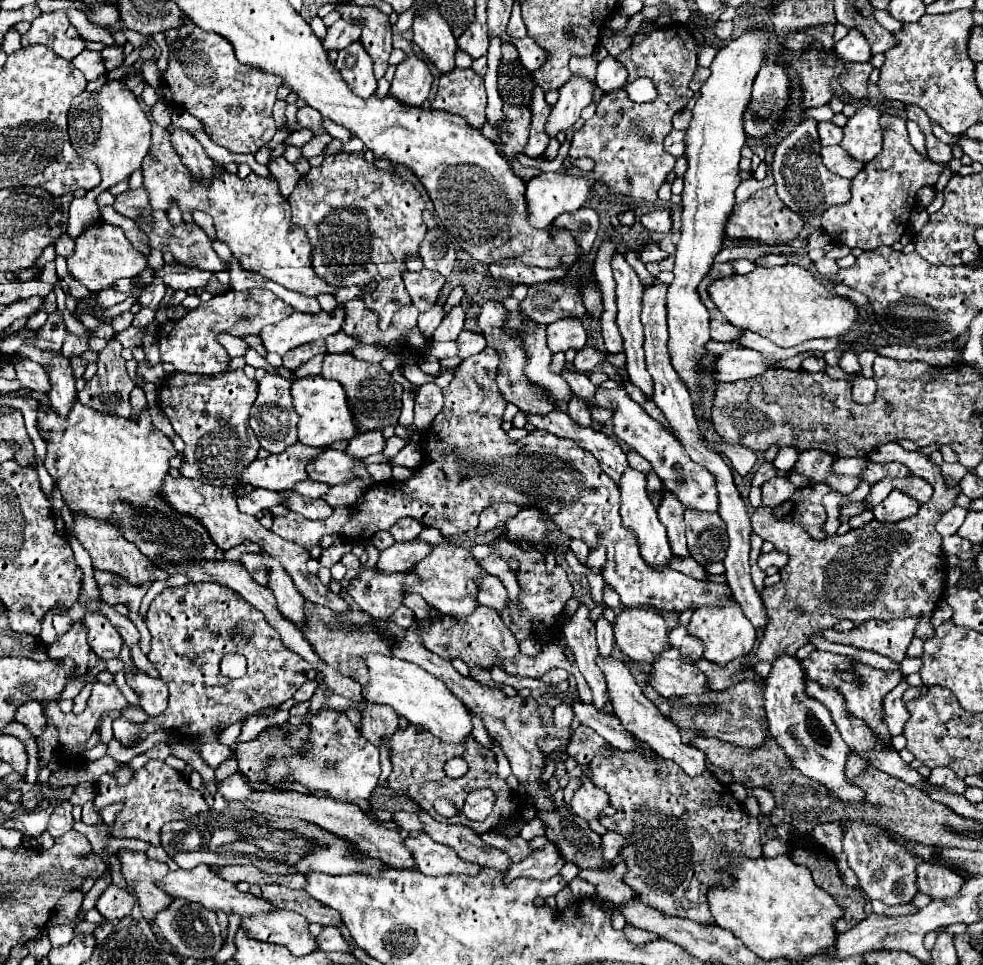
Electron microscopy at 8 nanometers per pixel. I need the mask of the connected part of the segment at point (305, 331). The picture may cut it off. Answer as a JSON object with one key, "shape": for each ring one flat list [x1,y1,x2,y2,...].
{"shape":[[336,306,332,314,318,312,318,314,302,314,294,312,282,322,274,326,266,326,262,330,260,338,268,352,276,352,284,356,288,350,294,350,296,346,302,346,306,342,324,340,336,332,342,330,342,324,346,320,346,312,342,306]]}

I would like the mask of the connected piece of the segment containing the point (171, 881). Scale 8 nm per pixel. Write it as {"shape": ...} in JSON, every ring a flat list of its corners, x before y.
{"shape":[[196,866,192,870,178,870,169,871,166,874,166,878,158,884,162,886,168,894,174,894,176,898,186,898,188,902,198,902,202,904,204,908,212,910,212,912,226,912,226,914,238,914,238,916,254,916,254,914,266,914,266,912,272,912,276,910,278,906,272,904,270,900,264,900,262,896,254,896,252,892,240,892,234,882,228,882,224,878,218,878,210,866]]}

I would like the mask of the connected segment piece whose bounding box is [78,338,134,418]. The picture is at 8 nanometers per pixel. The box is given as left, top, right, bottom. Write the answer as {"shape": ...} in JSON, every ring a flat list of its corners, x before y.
{"shape":[[112,338,108,346,98,354,98,372,92,380,86,382,86,388,78,394,78,402,102,414,130,418,132,390,134,380,126,372,126,360,122,358,122,344,116,338]]}

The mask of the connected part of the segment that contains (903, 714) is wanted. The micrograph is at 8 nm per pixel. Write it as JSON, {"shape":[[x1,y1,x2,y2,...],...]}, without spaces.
{"shape":[[904,676,902,682,884,698,884,712,886,712,884,722,888,724,888,730,892,736,902,734,904,722,908,720,908,710,906,710,906,704,902,702,902,694,906,688,908,688,908,682]]}

